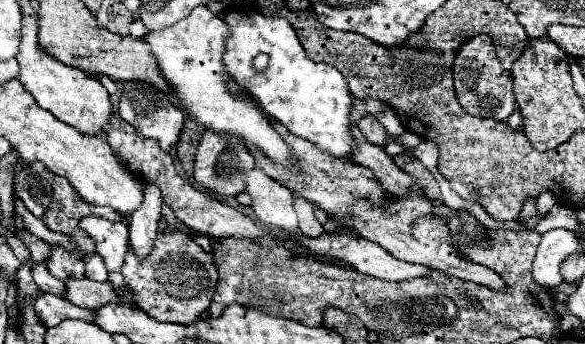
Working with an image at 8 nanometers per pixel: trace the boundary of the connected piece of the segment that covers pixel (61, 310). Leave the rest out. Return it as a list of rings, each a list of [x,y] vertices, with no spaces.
[[[40,292],[34,302],[34,308],[36,308],[40,322],[48,328],[54,324],[60,324],[66,318],[82,318],[82,320],[94,322],[92,310],[82,310],[78,306],[72,306],[68,300],[62,300],[60,296],[52,296],[52,294]]]

